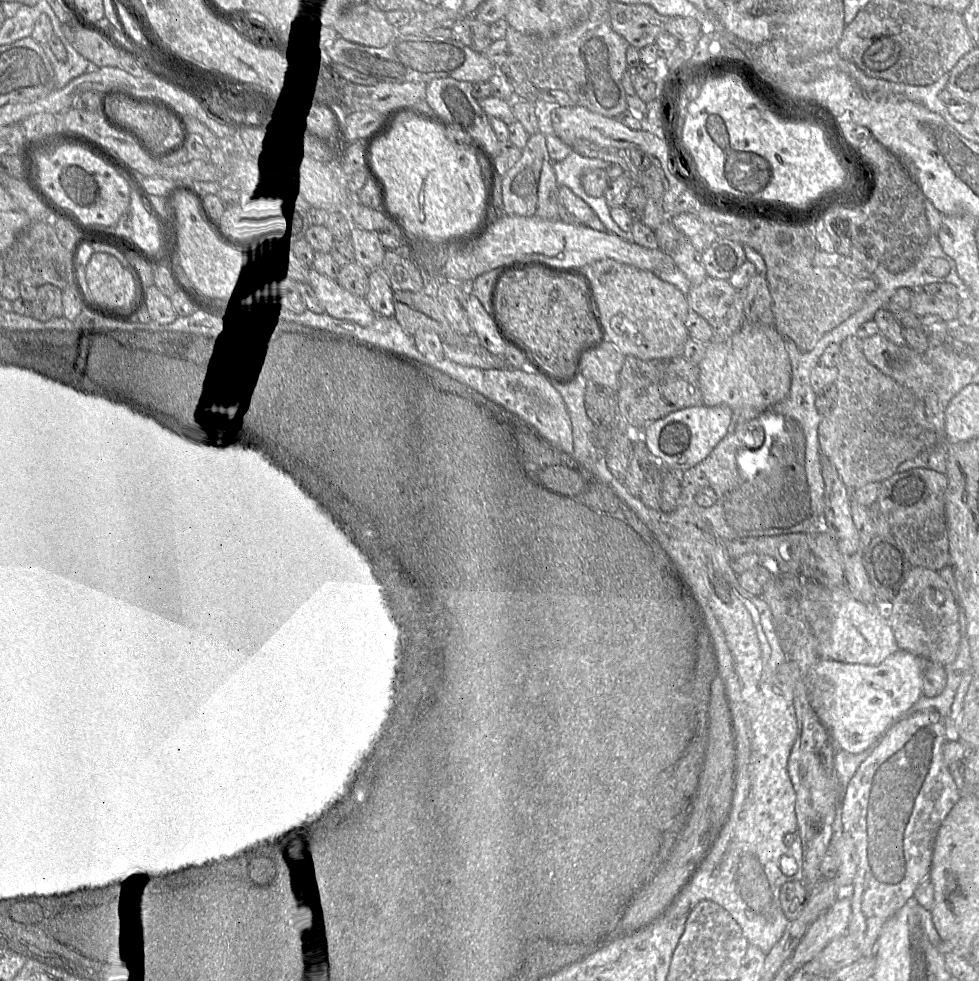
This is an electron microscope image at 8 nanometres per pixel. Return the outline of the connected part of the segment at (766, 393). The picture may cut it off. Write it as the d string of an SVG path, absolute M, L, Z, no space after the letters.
M744 322L725 342L707 343L705 356L698 366L703 404L709 407L726 405L735 410L748 406L765 411L790 392L791 363L783 337L774 326Z

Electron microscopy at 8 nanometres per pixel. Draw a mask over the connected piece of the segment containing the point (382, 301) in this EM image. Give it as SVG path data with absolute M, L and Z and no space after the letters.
M380 268L369 271L368 289L364 298L377 316L393 316L393 290Z

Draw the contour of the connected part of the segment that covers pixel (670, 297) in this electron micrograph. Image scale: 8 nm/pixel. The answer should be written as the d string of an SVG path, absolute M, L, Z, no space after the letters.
M613 259L595 261L584 269L592 282L609 342L625 356L642 360L683 356L685 343L690 338L686 327L689 305L686 295L677 287L653 272Z

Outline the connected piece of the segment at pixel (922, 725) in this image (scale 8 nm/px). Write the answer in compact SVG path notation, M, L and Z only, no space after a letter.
M926 709L903 716L877 741L871 754L860 764L845 788L843 832L854 840L858 854L847 934L858 947L861 957L875 955L883 924L913 897L918 884L929 876L938 830L962 795L943 757L946 742L946 721L937 710Z

